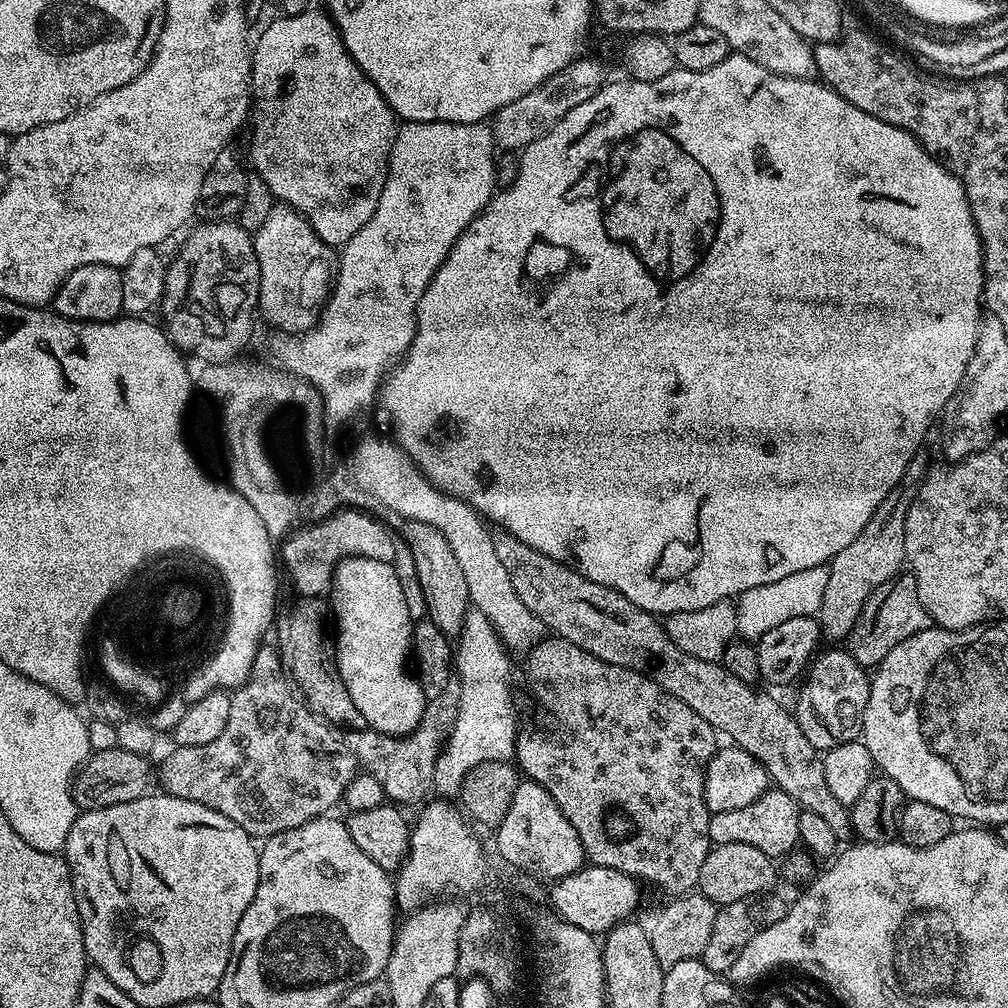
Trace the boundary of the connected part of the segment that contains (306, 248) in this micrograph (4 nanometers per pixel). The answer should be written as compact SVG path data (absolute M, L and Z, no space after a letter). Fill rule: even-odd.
M287 206L273 207L266 222L254 234L256 257L260 267L260 299L259 311L264 312L264 320L276 327L277 333L303 334L315 327L320 313L334 284L334 248L333 245L322 242L318 234L308 224L308 219L301 212L295 212Z

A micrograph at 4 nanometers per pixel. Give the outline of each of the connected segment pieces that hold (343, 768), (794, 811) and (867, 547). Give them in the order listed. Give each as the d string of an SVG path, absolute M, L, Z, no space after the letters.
M261 646L257 652L256 664L252 669L252 675L244 684L231 693L232 705L230 706L230 722L226 726L226 730L218 738L214 738L214 742L206 742L206 746L179 746L173 747L173 752L161 762L160 768L158 764L158 784L160 784L165 793L169 796L177 796L180 799L193 800L196 803L201 803L202 806L208 806L215 811L220 811L226 814L226 818L230 818L234 824L242 826L253 838L267 838L276 836L279 832L285 832L291 828L301 828L306 822L316 819L333 811L332 807L336 803L340 804L344 799L344 791L348 784L351 783L358 775L358 761L355 753L347 744L343 744L338 740L333 732L324 728L324 725L319 721L312 719L308 711L305 711L304 705L301 704L301 699L285 683L285 678L280 676L279 664L280 653L275 647Z
M772 786L748 806L711 813L708 818L708 839L713 845L746 842L746 846L758 846L762 854L784 858L800 844L801 811L800 805L794 798L790 798L790 794Z
M903 505L896 507L885 519L883 511L876 512L854 542L829 561L825 597L816 615L825 641L847 639L873 590L892 579L905 565L905 514Z

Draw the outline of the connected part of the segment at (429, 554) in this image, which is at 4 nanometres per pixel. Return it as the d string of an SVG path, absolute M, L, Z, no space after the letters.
M396 516L393 521L391 531L398 534L403 547L405 544L412 555L412 564L416 567L412 567L415 581L420 584L421 594L426 598L427 615L447 636L459 637L472 599L466 577L462 575L462 566L458 566L458 558L454 558L454 550L450 550L450 542L446 542L446 538L434 526L430 526L430 522L418 522L405 516Z

